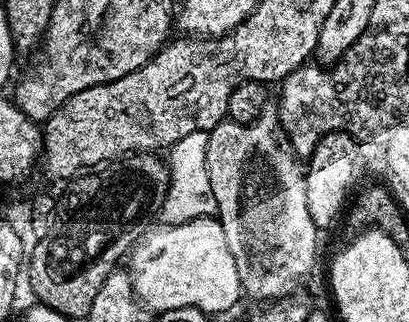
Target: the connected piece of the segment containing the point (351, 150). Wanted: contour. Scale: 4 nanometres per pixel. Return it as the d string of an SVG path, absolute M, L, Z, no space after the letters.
M347 131L331 132L317 141L312 154L306 159L306 209L310 209L310 217L318 229L334 226L339 221L340 214L343 211L345 214L350 196L357 190L356 182L360 179L360 147L356 143L359 143L357 136Z

